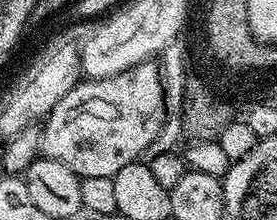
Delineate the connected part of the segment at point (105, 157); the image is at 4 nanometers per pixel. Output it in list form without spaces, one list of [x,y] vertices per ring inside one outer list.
[[[155,60],[138,63],[113,77],[81,80],[69,93],[62,95],[60,102],[43,118],[40,153],[70,167],[70,171],[80,178],[94,175],[113,178],[118,171],[122,171],[122,167],[141,160],[143,152],[157,144],[156,136],[164,125],[164,111],[164,81],[161,68]]]

